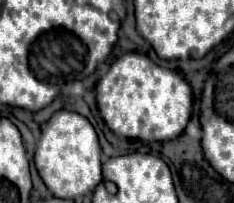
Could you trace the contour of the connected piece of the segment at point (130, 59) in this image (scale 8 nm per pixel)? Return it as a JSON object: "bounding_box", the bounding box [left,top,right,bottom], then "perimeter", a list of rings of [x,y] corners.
{"bounding_box":[97,52,193,142],"perimeter":[[[127,52],[117,58],[105,78],[97,84],[97,106],[105,124],[125,138],[137,138],[145,142],[165,142],[177,138],[189,118],[193,106],[193,92],[189,82],[175,70],[157,66],[147,54]]]}

